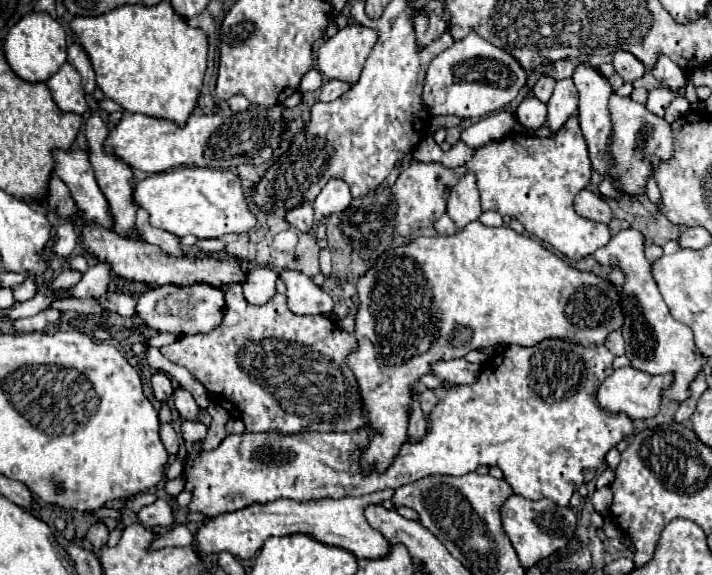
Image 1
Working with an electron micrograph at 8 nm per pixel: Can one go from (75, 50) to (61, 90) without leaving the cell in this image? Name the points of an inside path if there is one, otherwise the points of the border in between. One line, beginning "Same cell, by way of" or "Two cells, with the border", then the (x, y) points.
Two cells, with the border (67, 63), (71, 64), (80, 73), (80, 76), (82, 77), (82, 86), (84, 92), (87, 95)

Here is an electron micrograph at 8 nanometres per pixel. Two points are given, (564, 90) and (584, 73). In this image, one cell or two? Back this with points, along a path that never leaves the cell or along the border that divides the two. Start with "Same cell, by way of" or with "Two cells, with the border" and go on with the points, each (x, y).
Two cells, with the border (571, 78), (574, 81), (574, 84), (576, 85), (576, 90), (579, 94), (577, 114)

